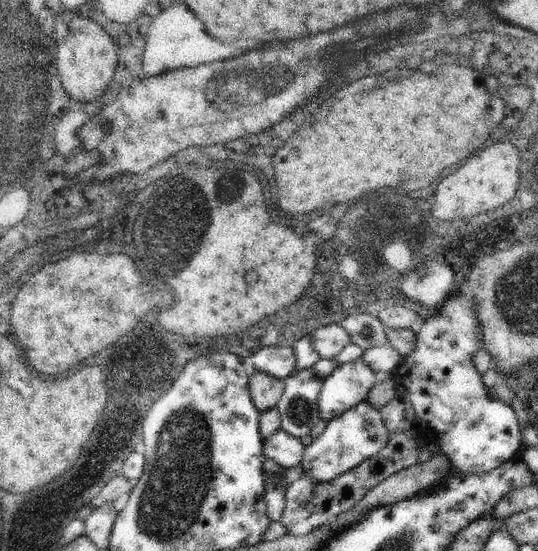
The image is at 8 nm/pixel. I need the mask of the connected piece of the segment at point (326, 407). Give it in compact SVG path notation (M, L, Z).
M364 360L340 364L332 370L332 374L324 380L318 394L318 414L326 424L344 412L356 408L366 400L372 386L380 380L372 368L364 364Z

